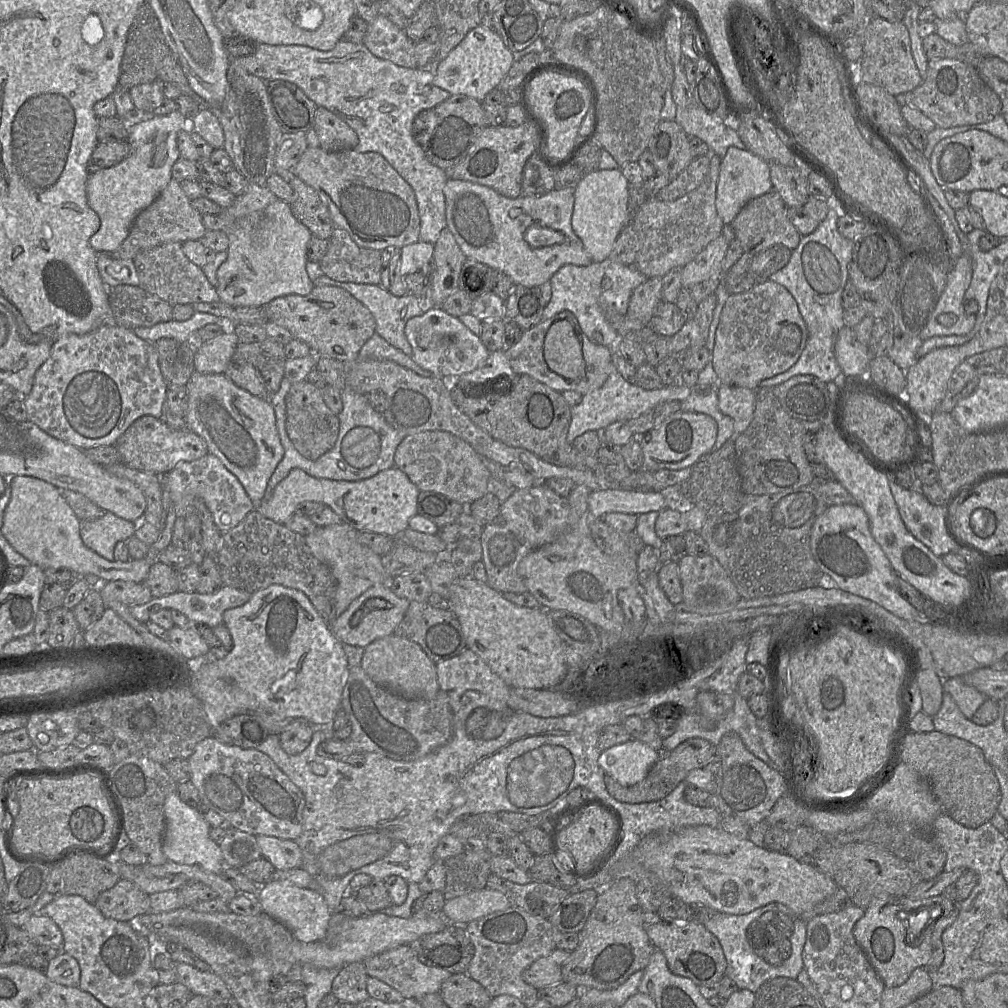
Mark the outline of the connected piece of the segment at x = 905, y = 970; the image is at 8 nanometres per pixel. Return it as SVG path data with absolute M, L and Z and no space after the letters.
M878 896L865 908L864 915L855 923L853 935L858 945L866 954L871 965L884 982L885 987L897 987L907 981L911 973L919 967L926 967L932 955L932 931L924 930L916 943L911 944L907 939L906 911L903 905L912 902L906 896Z

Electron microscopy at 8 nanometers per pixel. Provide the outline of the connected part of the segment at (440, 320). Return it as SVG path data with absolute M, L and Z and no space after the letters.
M427 306L423 315L406 322L405 335L412 348L412 360L435 378L451 381L475 370L489 356L479 336L473 334L459 318L447 314L440 306Z

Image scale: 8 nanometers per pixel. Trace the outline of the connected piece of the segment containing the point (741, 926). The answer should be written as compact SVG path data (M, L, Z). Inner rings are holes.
M771 902L747 914L733 915L717 913L703 923L706 929L720 942L727 962L726 976L731 978L739 989L748 989L753 993L755 993L756 990L767 980L776 977L796 979L801 970L804 969L802 952L806 941L806 921L803 918L795 918L793 931L789 938L792 952L790 957L785 959L780 965L768 964L764 958L755 954L750 948L746 938L747 928L753 921L759 919L759 917L766 911L789 913L789 909L786 906L777 905Z

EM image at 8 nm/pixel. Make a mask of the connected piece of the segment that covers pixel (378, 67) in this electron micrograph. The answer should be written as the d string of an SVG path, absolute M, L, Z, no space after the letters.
M343 39L338 41L335 47L329 51L321 51L302 45L270 45L266 43L259 43L256 45L256 49L253 55L259 61L259 63L262 65L262 67L269 76L268 79L264 80L265 83L267 80L285 80L295 84L318 107L324 107L328 109L329 111L337 115L340 119L342 119L344 122L346 122L357 133L359 142L357 146L353 149L354 151L357 151L359 153L378 152L388 161L388 163L399 173L399 175L411 186L415 193L420 218L419 241L435 244L440 236L441 231L447 227L444 186L448 180L448 177L443 169L434 166L427 160L423 149L415 142L412 134L414 120L420 112L437 106L438 104L444 102L451 96L449 92L434 85L434 72L432 68L412 69L398 66L389 60L381 59L374 56L363 43L352 43Z

